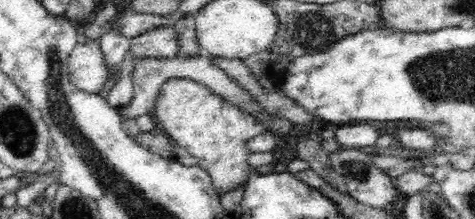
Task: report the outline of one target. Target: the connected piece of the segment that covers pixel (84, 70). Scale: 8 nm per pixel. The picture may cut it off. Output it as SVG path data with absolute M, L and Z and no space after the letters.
M79 39L68 60L70 82L81 91L98 94L109 76L106 59L98 40Z

